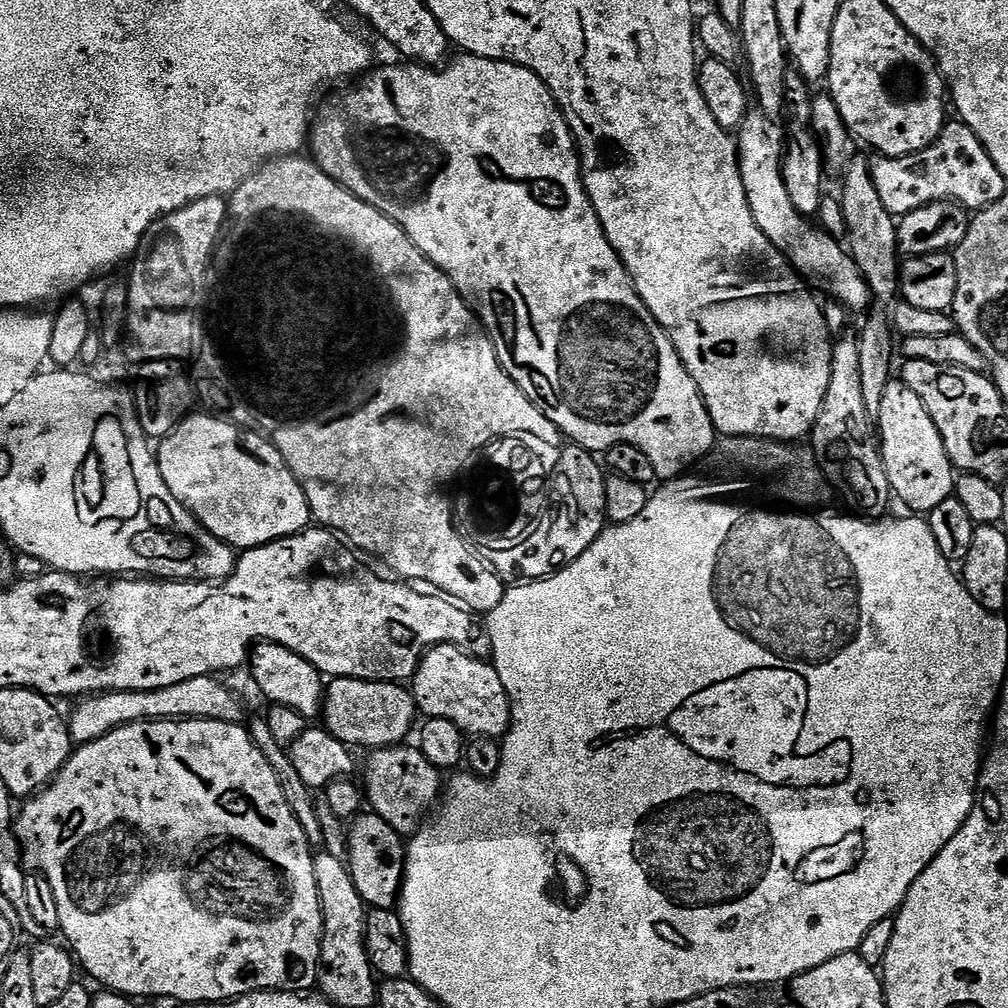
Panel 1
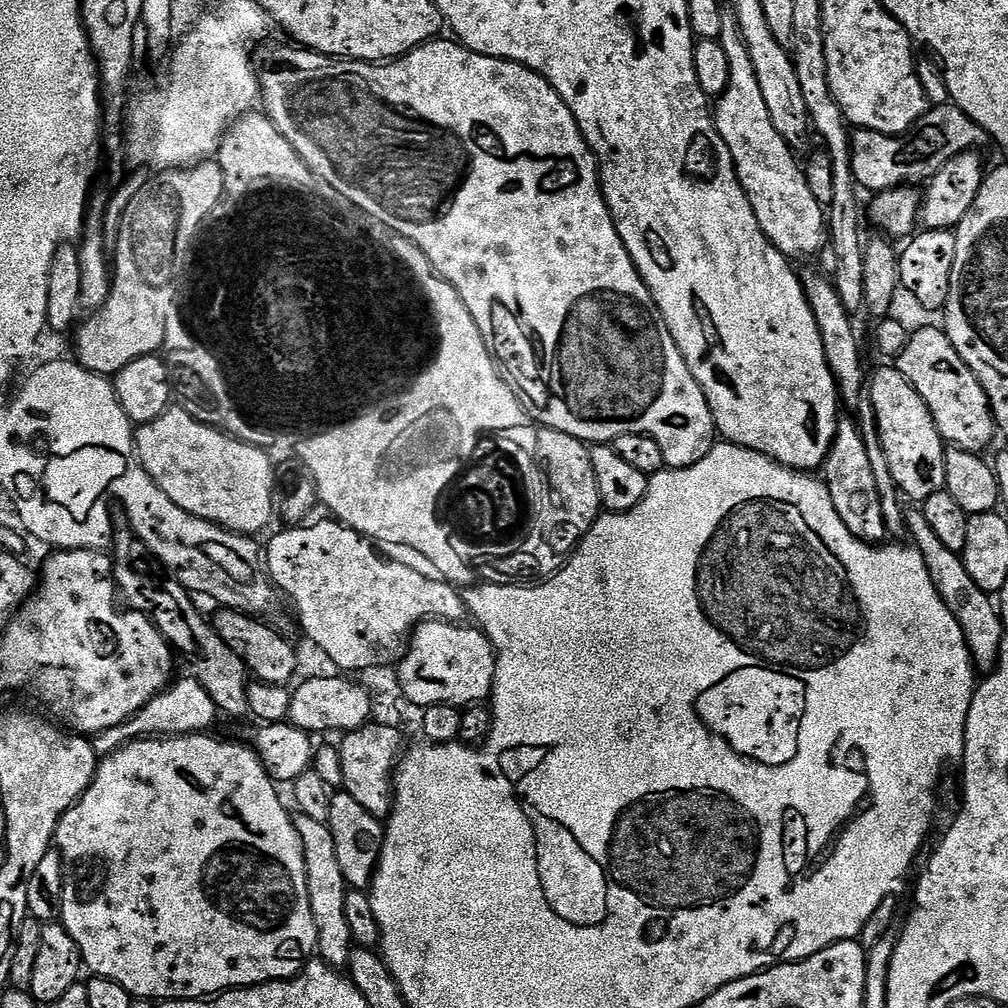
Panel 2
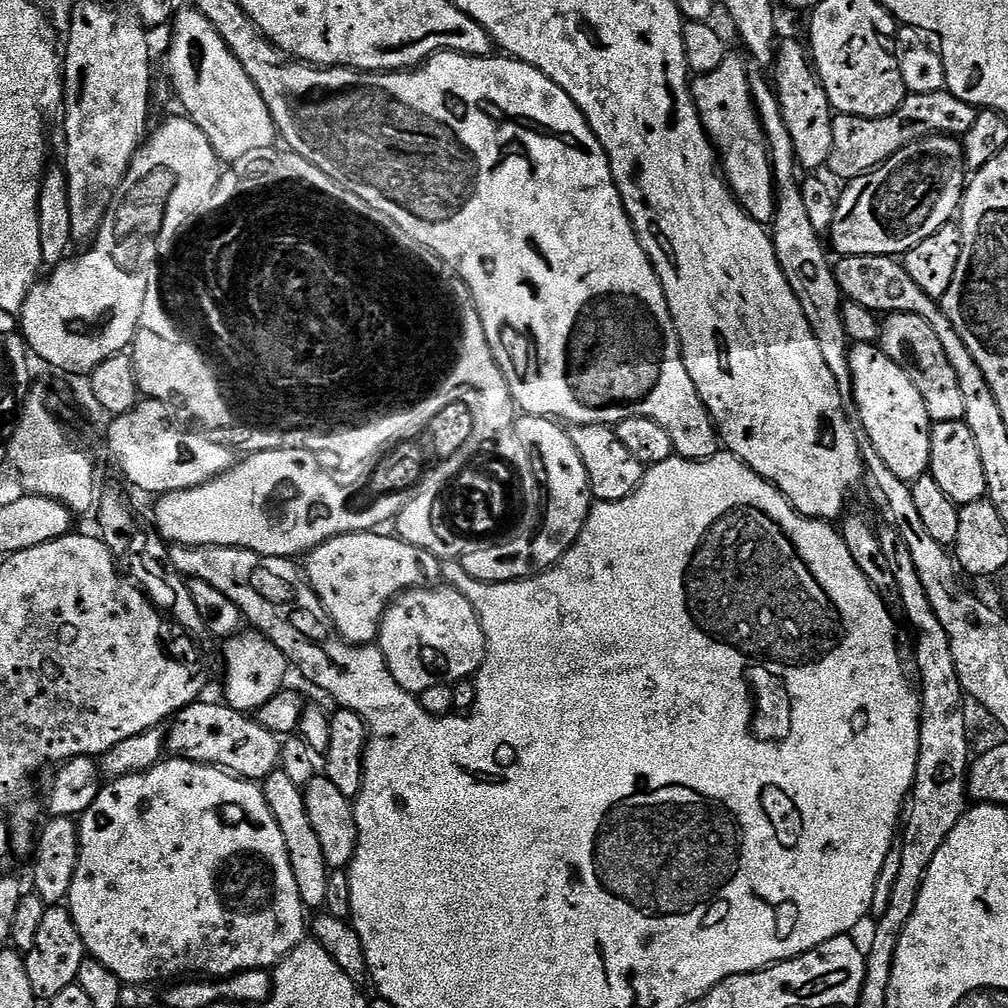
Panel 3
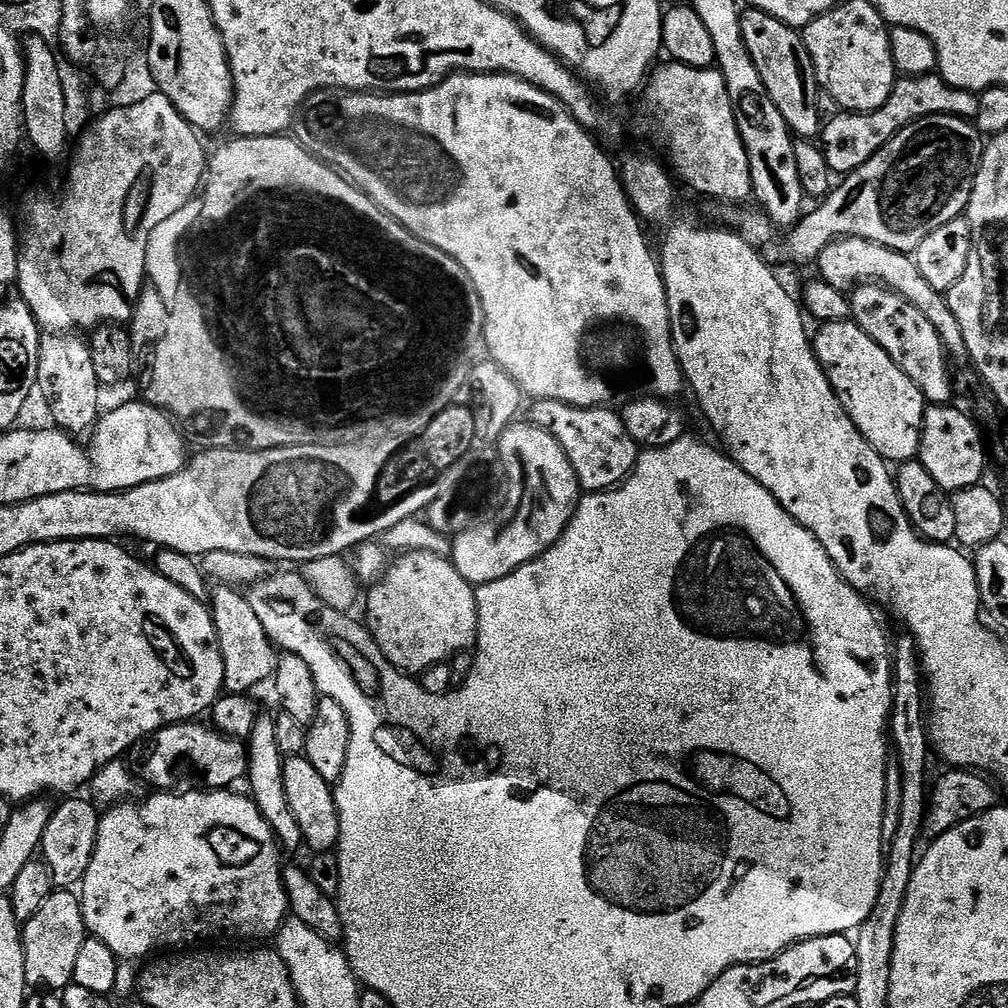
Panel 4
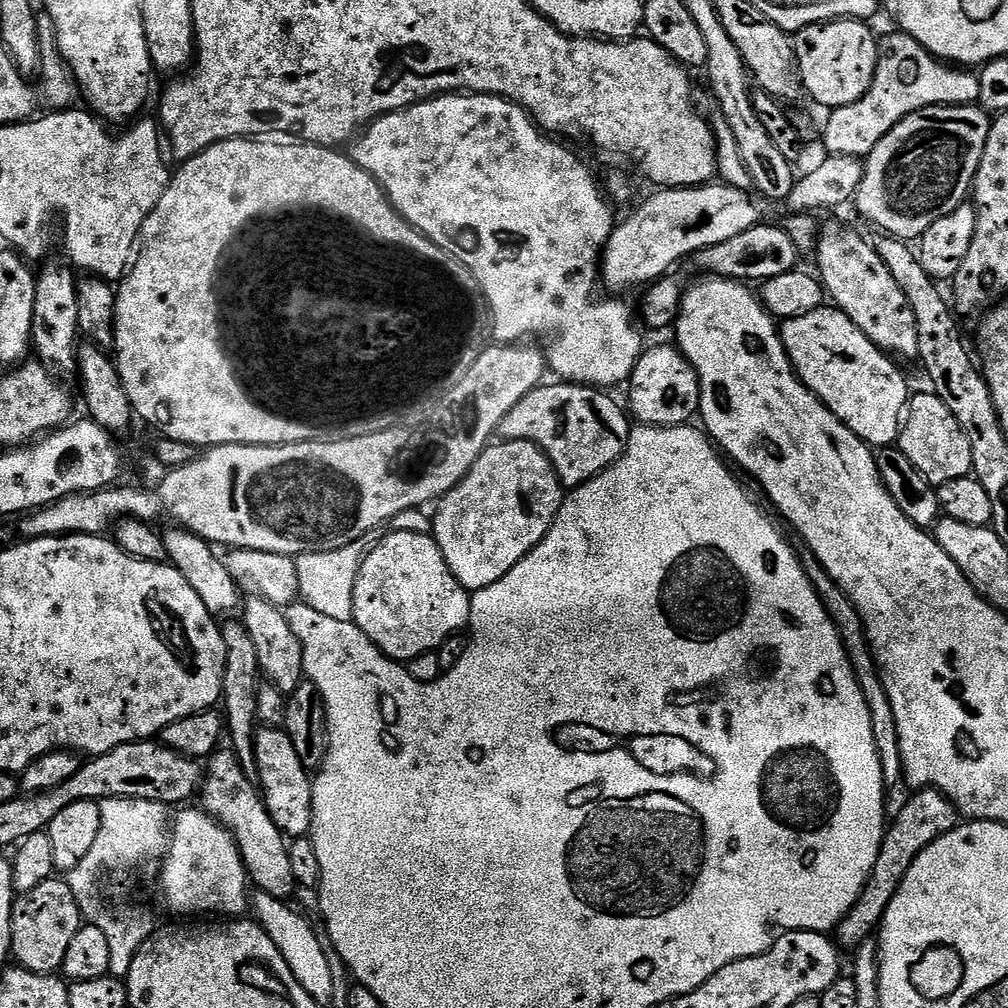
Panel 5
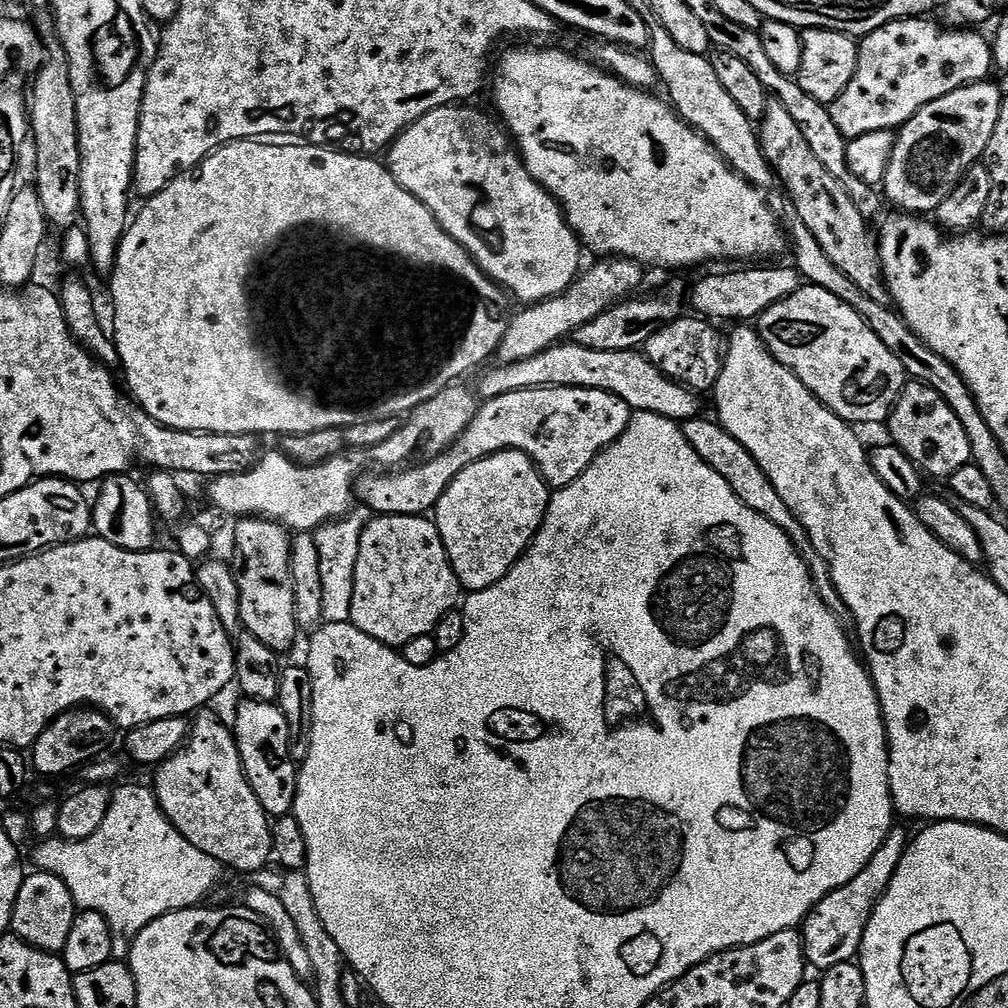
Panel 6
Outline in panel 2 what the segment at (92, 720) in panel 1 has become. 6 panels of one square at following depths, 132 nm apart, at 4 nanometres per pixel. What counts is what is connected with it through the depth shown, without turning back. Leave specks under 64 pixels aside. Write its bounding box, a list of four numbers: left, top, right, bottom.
[91,678,218,757]

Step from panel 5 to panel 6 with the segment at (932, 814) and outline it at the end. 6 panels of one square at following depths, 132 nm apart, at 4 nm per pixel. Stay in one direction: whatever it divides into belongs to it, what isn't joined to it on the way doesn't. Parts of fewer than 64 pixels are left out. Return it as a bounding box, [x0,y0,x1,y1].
[802,827,910,970]

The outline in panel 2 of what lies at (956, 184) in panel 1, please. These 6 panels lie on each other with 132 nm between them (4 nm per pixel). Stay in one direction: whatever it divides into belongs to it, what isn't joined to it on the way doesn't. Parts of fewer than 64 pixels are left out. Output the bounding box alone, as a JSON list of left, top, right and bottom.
[851,102,986,193]

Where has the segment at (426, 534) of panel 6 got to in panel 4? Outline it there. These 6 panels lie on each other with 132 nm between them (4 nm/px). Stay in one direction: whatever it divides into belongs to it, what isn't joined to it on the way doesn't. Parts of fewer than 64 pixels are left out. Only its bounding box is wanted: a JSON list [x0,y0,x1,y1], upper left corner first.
[366,551,478,674]

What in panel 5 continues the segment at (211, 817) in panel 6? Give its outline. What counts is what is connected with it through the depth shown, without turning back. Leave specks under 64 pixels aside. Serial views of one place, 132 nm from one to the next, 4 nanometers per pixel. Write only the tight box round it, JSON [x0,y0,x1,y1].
[198,750,298,900]

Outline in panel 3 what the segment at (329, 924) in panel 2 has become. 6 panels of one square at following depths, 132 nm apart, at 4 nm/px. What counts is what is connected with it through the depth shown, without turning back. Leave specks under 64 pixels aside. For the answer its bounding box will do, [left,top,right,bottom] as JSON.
[262,770,330,910]

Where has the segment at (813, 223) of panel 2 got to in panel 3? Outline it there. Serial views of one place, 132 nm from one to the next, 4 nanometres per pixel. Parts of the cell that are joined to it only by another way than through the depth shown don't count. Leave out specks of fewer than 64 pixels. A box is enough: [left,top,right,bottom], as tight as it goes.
[690,54,776,226]

